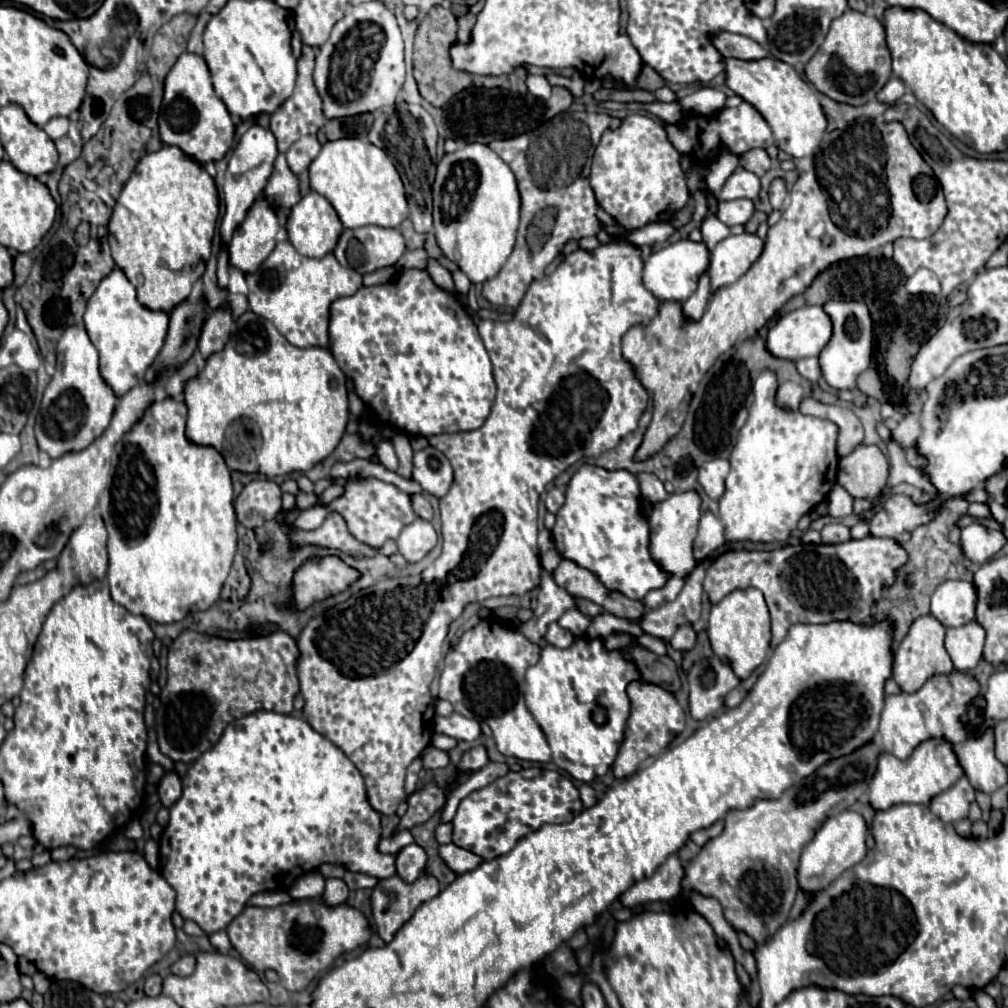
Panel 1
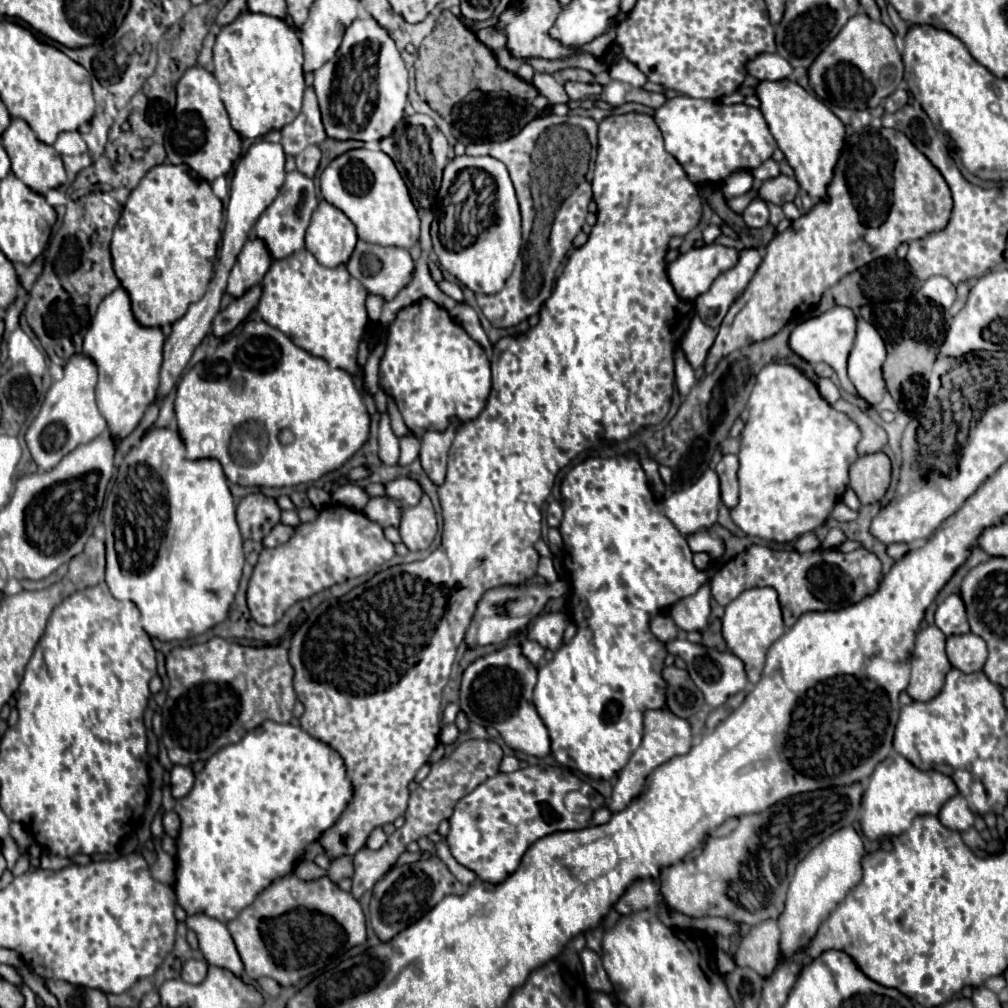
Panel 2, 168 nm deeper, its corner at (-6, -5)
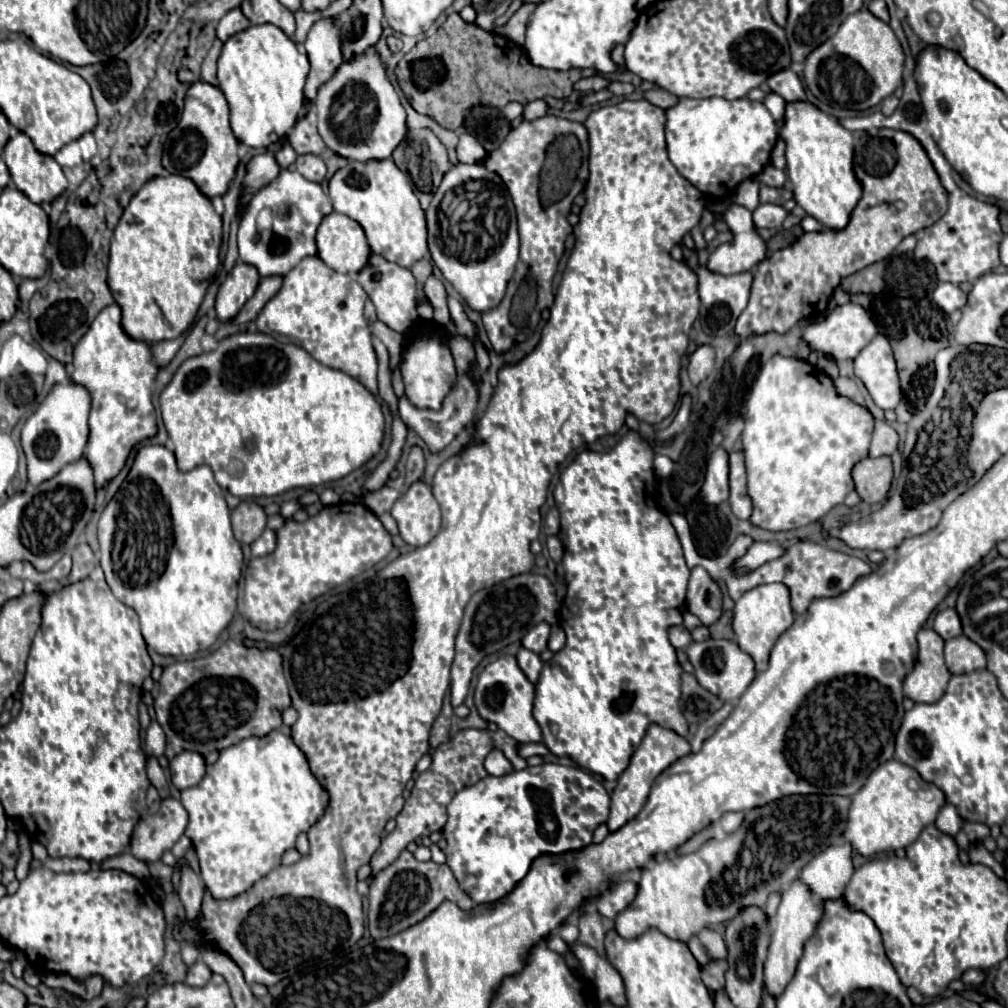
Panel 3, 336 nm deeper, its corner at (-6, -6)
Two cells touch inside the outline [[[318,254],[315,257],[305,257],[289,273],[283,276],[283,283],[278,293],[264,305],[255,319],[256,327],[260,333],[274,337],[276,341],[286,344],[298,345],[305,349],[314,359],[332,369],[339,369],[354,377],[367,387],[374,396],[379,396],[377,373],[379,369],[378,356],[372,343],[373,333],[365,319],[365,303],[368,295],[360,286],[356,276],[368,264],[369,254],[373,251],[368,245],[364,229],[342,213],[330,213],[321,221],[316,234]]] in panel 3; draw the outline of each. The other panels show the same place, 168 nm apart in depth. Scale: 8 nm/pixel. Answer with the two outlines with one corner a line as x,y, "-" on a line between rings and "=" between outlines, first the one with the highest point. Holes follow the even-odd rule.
336,211
321,221
316,241
317,256
328,267
353,277
368,264
369,254
373,252
362,226
=
318,256
305,257
294,269
284,274
281,289
257,315
255,319
256,327
258,327
257,332
268,334
270,337
274,337
276,341
298,345
323,365
332,367
332,369
339,369
350,377
354,377
362,385
365,385
370,393
378,397
378,356
372,343
373,333
364,317
364,305
367,299
369,299
368,295
356,277
334,271

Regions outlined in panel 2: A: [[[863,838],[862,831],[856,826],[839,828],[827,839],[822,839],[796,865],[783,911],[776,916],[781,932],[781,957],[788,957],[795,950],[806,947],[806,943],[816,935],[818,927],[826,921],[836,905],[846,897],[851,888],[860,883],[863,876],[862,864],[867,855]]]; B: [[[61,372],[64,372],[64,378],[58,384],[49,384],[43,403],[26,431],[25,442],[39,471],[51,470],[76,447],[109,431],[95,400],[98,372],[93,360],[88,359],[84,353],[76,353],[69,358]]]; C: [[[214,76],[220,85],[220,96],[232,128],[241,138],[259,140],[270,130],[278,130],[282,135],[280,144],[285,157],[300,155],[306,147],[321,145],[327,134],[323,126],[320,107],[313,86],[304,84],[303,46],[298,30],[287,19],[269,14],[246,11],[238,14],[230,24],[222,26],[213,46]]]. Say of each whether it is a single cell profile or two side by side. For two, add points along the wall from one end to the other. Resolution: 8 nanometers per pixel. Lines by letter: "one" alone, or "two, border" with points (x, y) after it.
A: one
B: one
C: two, border (306, 86), (302, 95), (299, 112), (294, 119), (278, 130)

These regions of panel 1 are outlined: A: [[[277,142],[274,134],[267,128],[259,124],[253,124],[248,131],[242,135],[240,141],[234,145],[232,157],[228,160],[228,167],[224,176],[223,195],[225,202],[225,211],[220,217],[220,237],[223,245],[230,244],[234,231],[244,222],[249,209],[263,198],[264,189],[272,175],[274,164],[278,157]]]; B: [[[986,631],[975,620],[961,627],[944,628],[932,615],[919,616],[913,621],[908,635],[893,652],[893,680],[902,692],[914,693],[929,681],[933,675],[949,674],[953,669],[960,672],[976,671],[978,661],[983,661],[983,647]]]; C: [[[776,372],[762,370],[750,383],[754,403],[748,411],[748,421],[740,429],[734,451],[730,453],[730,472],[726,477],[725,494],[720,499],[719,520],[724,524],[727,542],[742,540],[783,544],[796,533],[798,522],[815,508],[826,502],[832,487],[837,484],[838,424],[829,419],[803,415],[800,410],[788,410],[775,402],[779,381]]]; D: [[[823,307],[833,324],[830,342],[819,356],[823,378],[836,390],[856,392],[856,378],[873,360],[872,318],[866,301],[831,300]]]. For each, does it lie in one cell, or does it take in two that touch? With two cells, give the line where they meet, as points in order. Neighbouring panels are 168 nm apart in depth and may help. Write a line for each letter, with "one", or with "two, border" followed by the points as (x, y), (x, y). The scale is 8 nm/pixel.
A: one
B: two, border (946, 628), (943, 645), (954, 668)
C: one
D: one

